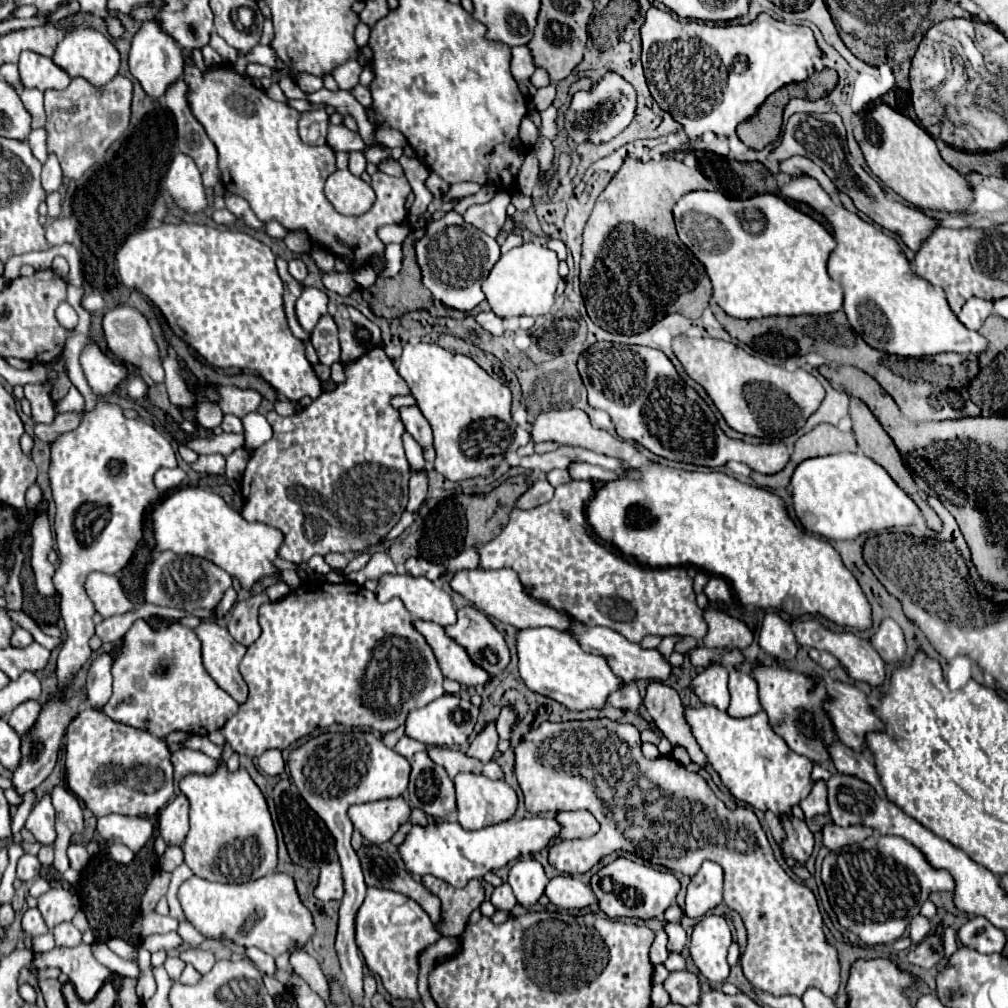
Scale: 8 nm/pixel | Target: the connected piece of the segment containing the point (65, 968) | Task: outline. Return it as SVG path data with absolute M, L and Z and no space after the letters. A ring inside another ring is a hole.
M78 944L74 948L54 948L50 952L44 952L42 956L34 958L34 966L38 970L44 970L48 966L60 968L74 984L78 996L86 1002L90 1002L102 988L102 984L112 976L112 972L92 956L88 944Z

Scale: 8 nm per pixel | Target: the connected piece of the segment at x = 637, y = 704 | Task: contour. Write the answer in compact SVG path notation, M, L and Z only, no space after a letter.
M622 682L622 686L608 696L608 702L614 708L632 710L632 712L638 712L638 714L644 714L646 712L646 708L642 704L642 696L638 694L636 682Z

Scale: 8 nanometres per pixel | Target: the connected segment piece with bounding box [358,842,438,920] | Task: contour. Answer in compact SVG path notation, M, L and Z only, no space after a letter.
M364 842L358 850L358 858L368 886L400 892L418 902L432 920L438 920L438 898L430 896L430 892L426 892L426 888L422 888L422 884L416 882L404 868L398 868L398 864L384 850L376 844Z

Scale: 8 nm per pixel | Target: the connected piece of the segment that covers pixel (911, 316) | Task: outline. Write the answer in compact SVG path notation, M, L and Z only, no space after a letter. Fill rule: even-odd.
M810 176L792 178L790 184L782 186L782 194L790 200L810 204L832 224L836 248L828 260L828 274L844 288L844 312L856 334L868 346L902 358L942 352L982 354L988 350L988 340L978 332L970 332L954 316L940 286L912 272L898 242L881 227L864 222L844 206L834 204L824 188Z

